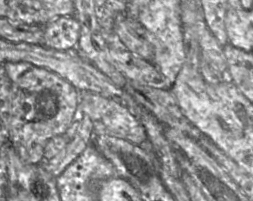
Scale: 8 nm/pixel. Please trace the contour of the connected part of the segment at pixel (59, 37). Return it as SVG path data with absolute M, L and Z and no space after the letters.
M59 17L43 28L43 45L57 51L76 50L80 37L80 25L75 17Z

